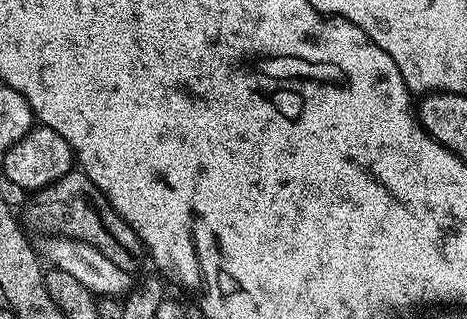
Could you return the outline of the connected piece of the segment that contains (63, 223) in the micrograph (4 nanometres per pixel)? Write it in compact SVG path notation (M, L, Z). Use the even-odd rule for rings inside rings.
M80 169L69 171L55 182L40 187L28 199L23 223L34 236L49 235L48 237L90 243L99 249L99 253L103 253L103 257L108 257L115 265L119 265L119 269L130 273L137 273L140 269L141 258L144 260L147 255L141 246L140 237L135 229L131 229L131 225L127 225L127 221L123 221L123 217L119 217L119 213L115 213L107 197L103 197L103 193L97 190Z

